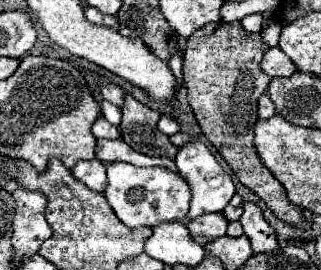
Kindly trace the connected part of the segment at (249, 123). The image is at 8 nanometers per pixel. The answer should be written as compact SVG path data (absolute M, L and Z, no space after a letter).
M239 21L207 23L187 39L183 51L183 83L203 135L217 147L221 157L233 169L235 177L253 193L257 193L279 219L291 225L301 225L305 221L301 209L287 199L283 185L259 161L259 155L253 147L257 99L265 93L271 81L269 75L261 71L261 59L267 49L269 45L263 41L261 33L245 35Z

